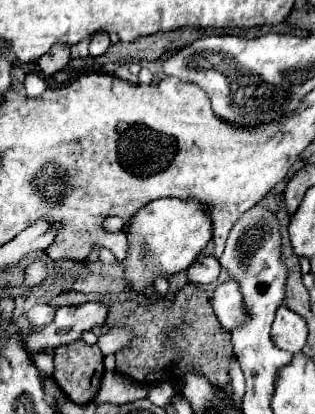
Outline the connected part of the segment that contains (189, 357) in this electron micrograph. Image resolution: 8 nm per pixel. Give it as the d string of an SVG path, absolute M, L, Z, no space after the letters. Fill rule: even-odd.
M188 283L184 285L178 293L176 293L176 299L174 301L128 301L128 303L110 303L108 305L108 325L114 327L114 325L126 325L126 327L132 327L134 329L134 341L128 349L116 353L116 371L120 371L122 375L138 381L138 383L160 383L160 381L168 381L168 383L174 383L174 385L180 385L182 379L184 379L184 373L200 373L204 375L210 385L214 385L216 391L222 391L224 395L232 395L232 387L230 387L230 363L236 359L234 355L234 349L232 349L232 339L230 339L230 333L226 329L222 329L222 325L218 323L216 315L214 315L214 309L212 309L212 303L210 299L206 297L206 293L194 285L194 283ZM174 325L178 325L178 331L174 333L176 337L172 341L168 341L166 345L162 343L162 335L166 329L172 329Z

